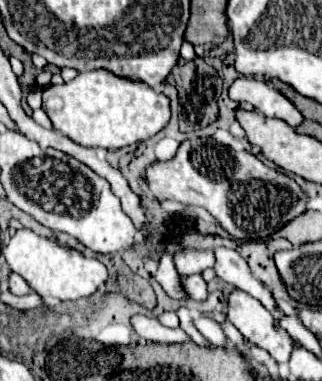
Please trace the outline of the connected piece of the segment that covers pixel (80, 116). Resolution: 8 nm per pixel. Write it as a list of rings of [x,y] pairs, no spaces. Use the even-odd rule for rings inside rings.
[[[104,69],[78,73],[68,83],[46,87],[42,91],[42,109],[56,131],[64,133],[78,145],[102,147],[108,151],[156,135],[170,119],[170,101],[166,95],[152,91],[144,83],[116,77]]]

